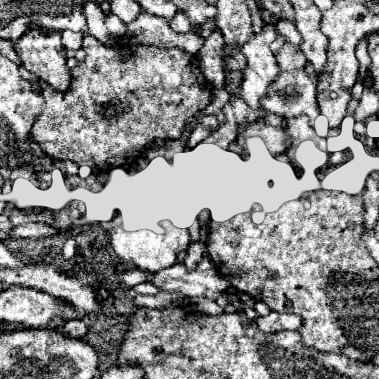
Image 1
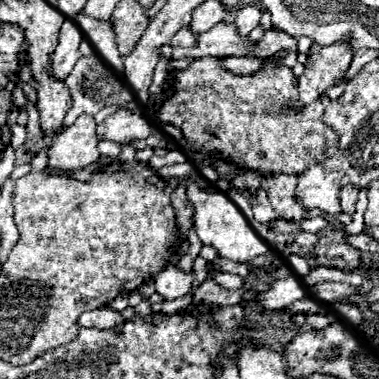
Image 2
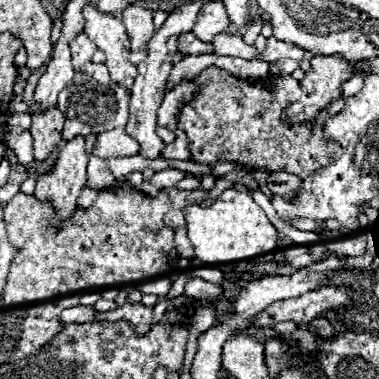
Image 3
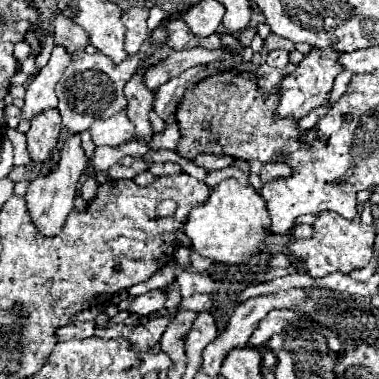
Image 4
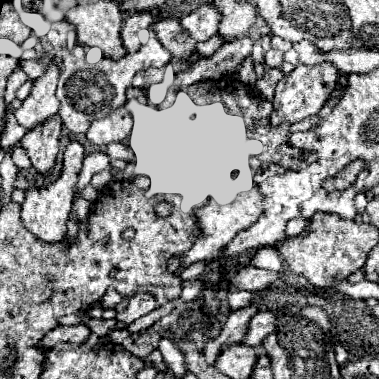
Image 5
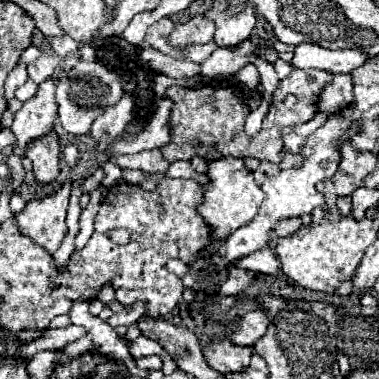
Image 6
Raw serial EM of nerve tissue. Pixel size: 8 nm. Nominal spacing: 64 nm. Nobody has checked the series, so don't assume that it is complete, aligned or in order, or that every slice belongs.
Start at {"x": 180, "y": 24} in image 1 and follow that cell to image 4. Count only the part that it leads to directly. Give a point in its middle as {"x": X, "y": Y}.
{"x": 180, "y": 38}

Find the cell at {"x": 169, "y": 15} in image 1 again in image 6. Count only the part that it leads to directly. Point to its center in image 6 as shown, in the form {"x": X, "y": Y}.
{"x": 198, "y": 31}

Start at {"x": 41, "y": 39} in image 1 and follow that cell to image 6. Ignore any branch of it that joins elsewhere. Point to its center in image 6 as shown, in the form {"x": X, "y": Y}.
{"x": 293, "y": 105}

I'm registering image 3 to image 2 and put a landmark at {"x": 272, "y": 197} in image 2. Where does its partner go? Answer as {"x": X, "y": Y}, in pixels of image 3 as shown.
{"x": 281, "y": 198}

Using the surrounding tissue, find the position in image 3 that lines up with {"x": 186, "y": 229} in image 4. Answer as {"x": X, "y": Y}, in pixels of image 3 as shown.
{"x": 189, "y": 240}

